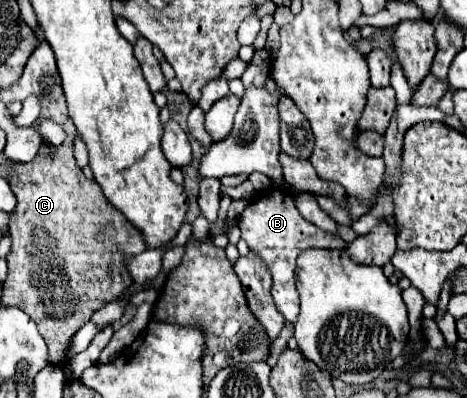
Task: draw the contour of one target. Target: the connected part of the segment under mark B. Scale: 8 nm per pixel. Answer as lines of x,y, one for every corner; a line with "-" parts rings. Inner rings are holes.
285,195
285,199
275,201
275,203
251,201
245,207
245,211
237,217
237,225
241,229
241,239
245,239
249,249
265,261
265,265
269,267
269,271
273,275
273,299
275,299
279,313
283,311
283,317
289,323
295,323
297,313
299,313
299,295
295,291
295,273
293,273
297,255
309,247
327,247
327,249
343,251
347,247
347,243
339,235
325,233
319,227
305,221
299,215
297,207
289,195

